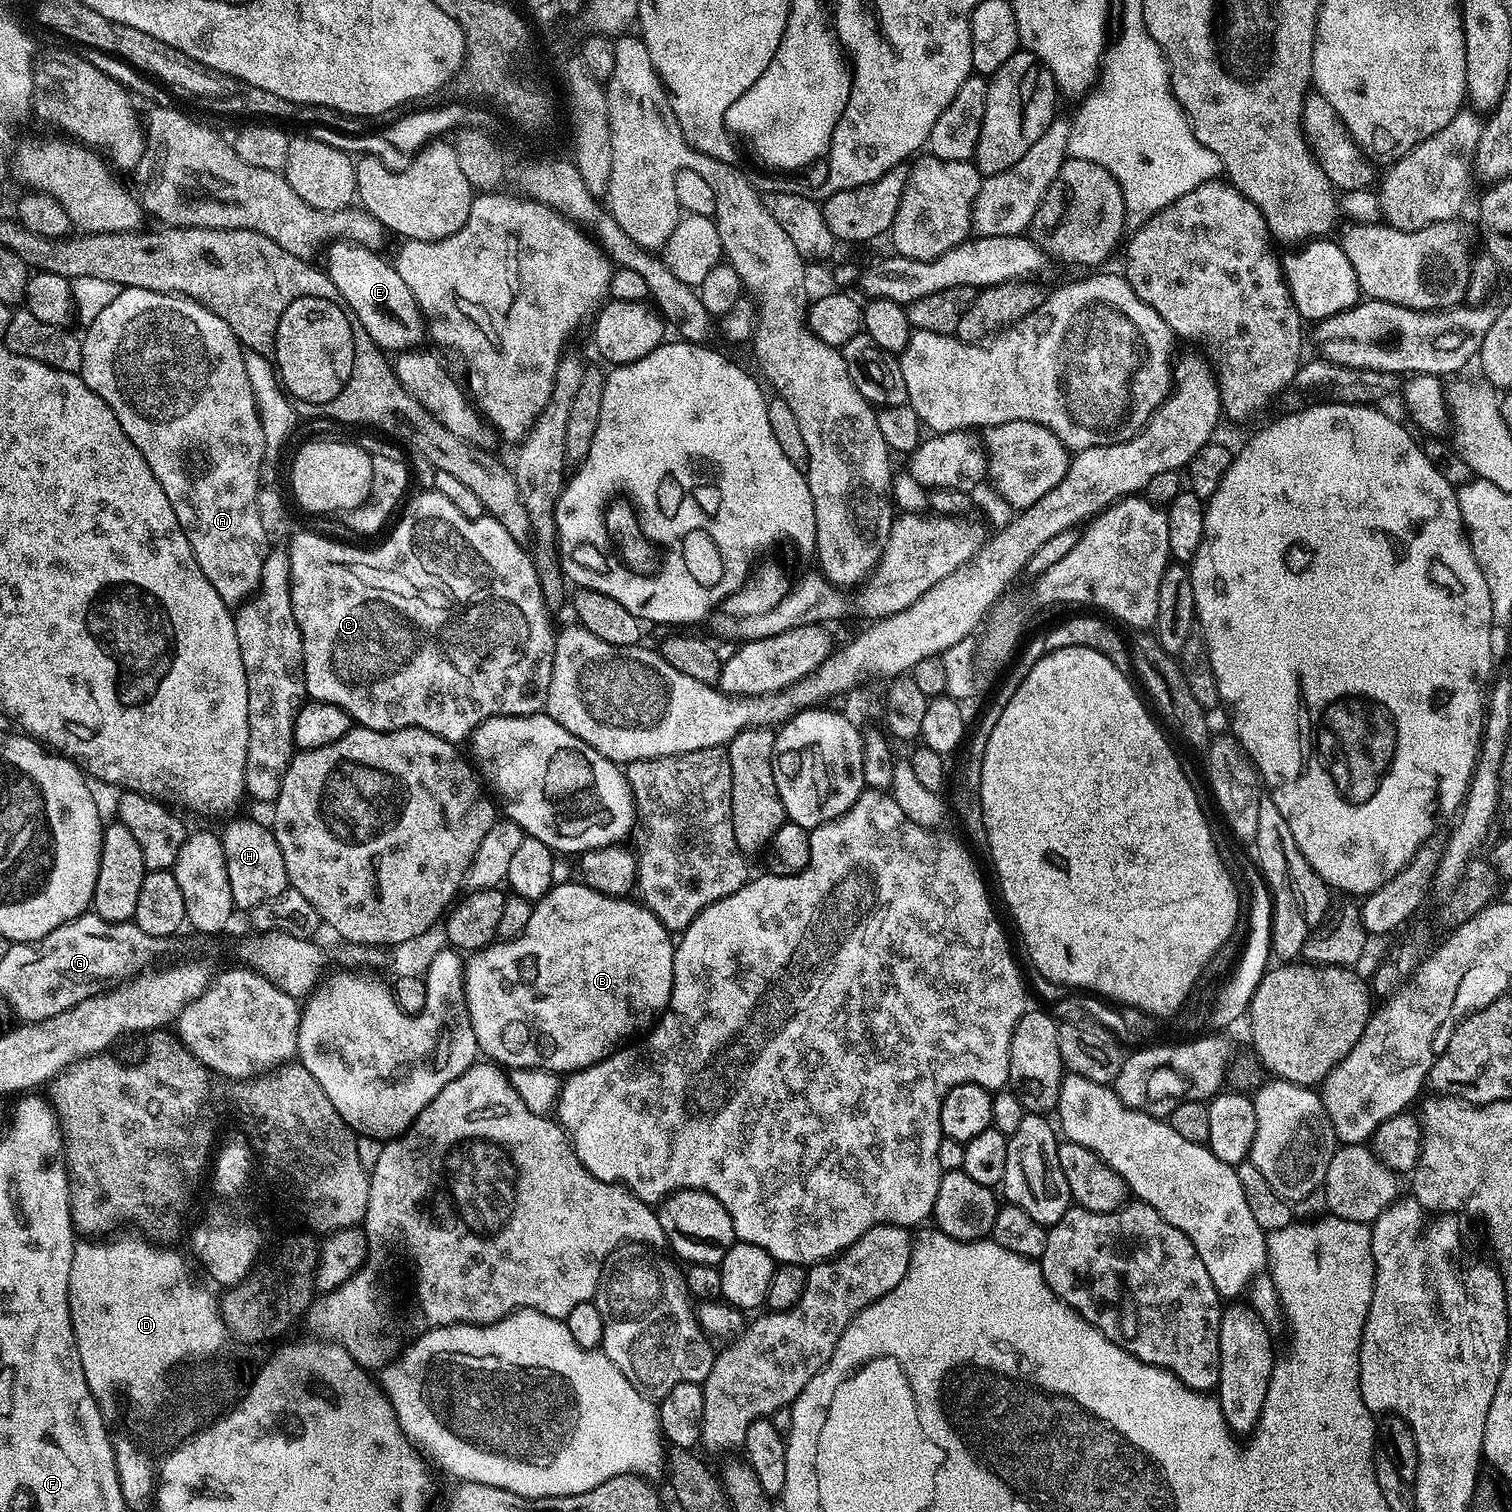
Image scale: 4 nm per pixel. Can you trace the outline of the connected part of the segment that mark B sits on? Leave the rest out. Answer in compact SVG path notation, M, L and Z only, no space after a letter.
M583 882L577 884L557 883L541 900L532 905L530 922L526 922L526 930L521 936L512 940L493 942L479 952L467 957L464 965L465 998L469 1006L470 1022L473 1023L474 1036L481 1053L484 1052L489 1061L499 1064L508 1070L517 1068L541 1068L557 1074L580 1072L583 1068L594 1066L606 1057L625 1047L633 1038L647 1033L660 1018L660 1013L668 1007L672 983L674 982L674 947L673 933L668 932L658 922L658 918L643 903L632 898L607 896L598 890L589 888Z

